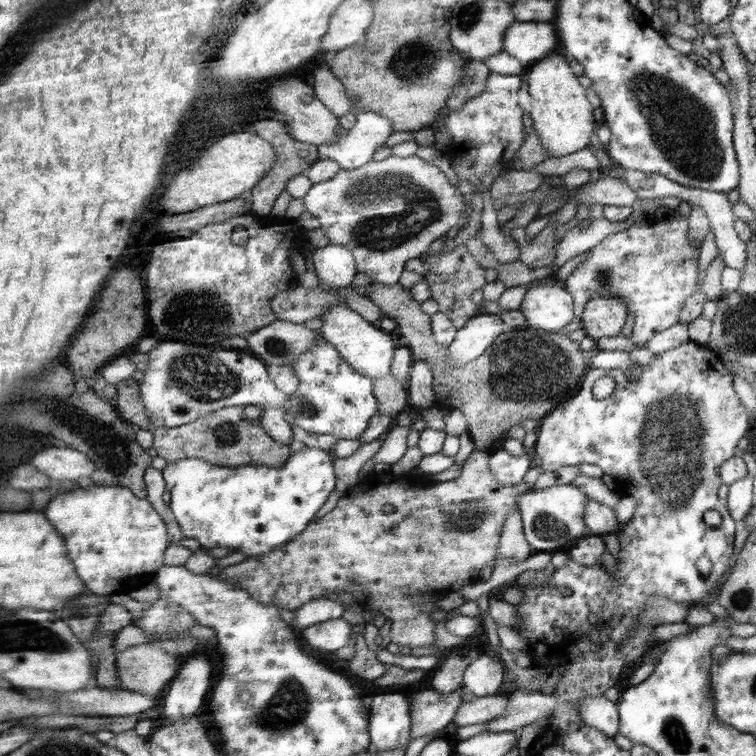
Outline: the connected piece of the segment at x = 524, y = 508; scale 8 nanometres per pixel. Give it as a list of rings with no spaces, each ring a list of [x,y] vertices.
[[[574,483],[533,489],[522,495],[518,506],[523,531],[534,552],[544,551],[553,554],[557,551],[565,552],[581,538],[590,535],[590,529],[583,517],[588,501],[585,492]]]

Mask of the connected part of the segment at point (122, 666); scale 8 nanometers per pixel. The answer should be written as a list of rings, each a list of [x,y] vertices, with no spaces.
[[[162,642],[146,643],[126,648],[115,655],[114,666],[118,669],[120,688],[148,697],[162,697],[181,669],[180,659],[162,648]]]

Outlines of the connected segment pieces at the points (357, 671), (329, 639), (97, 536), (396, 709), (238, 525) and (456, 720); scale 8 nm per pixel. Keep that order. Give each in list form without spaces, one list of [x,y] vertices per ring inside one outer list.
[[[363,633],[356,634],[354,638],[356,639],[356,653],[348,661],[344,671],[348,671],[351,675],[368,681],[380,678],[386,672],[387,666],[376,658],[375,652],[367,648]]]
[[[340,618],[318,622],[298,634],[302,636],[302,644],[332,653],[346,647],[352,635],[350,623]]]
[[[118,485],[93,486],[88,490],[80,488],[50,500],[43,512],[49,517],[50,524],[65,537],[69,557],[76,565],[78,576],[86,584],[87,590],[94,594],[112,596],[132,588],[148,580],[164,564],[170,528],[146,497],[138,497],[129,488]]]
[[[387,690],[373,696],[370,702],[369,735],[378,751],[403,748],[412,739],[412,705],[409,698],[397,691]]]
[[[305,447],[301,451],[292,451],[285,463],[278,468],[272,468],[266,465],[244,465],[241,467],[225,467],[222,465],[210,464],[209,461],[198,460],[198,459],[182,459],[176,462],[170,462],[162,469],[162,474],[165,480],[167,491],[170,491],[170,508],[172,509],[173,515],[175,516],[174,528],[181,530],[185,533],[185,538],[194,538],[200,542],[202,547],[220,547],[225,546],[228,548],[234,548],[233,552],[242,551],[246,554],[247,558],[252,558],[256,555],[264,555],[265,552],[273,551],[274,548],[286,546],[290,540],[300,535],[306,527],[309,526],[310,520],[316,516],[316,512],[322,508],[322,504],[328,500],[330,492],[334,490],[334,475],[335,470],[332,466],[332,456],[328,452],[323,451],[319,448]]]
[[[510,691],[507,694],[486,696],[477,698],[472,702],[462,702],[462,705],[455,712],[452,723],[460,726],[470,726],[470,724],[480,724],[490,722],[493,718],[498,718],[505,713],[506,703]]]

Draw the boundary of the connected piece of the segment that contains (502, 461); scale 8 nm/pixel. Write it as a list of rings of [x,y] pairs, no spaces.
[[[500,448],[491,453],[489,465],[501,485],[513,485],[524,480],[532,462],[528,453],[513,455]]]

